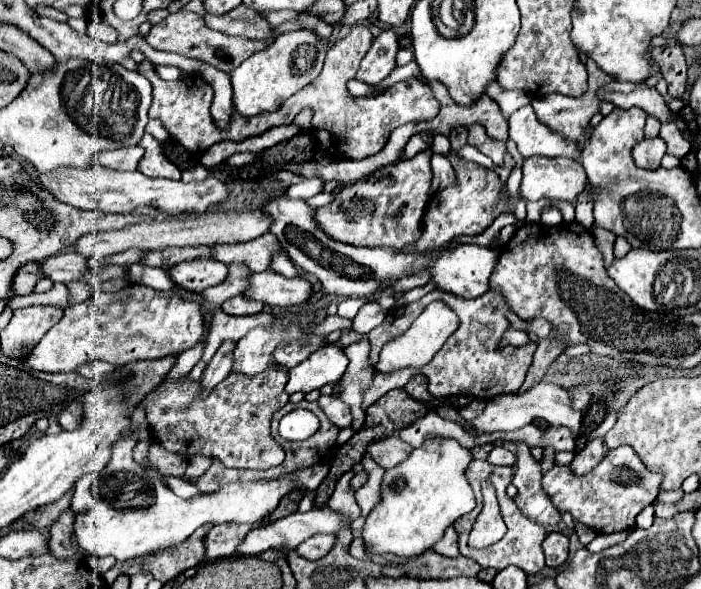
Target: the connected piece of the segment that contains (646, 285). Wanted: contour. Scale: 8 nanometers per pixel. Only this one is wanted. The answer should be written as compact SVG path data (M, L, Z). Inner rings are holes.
M631 249L625 257L615 259L607 267L609 277L641 307L655 311L657 303L653 297L653 281L661 265L679 255L677 250L649 251Z

